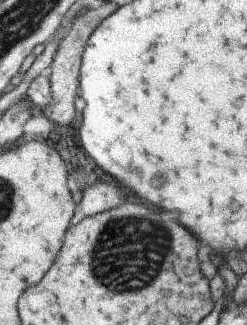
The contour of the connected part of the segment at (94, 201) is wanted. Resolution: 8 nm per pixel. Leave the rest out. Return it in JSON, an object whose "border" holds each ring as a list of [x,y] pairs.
{"border":[[[97,181],[95,185],[87,187],[81,185],[81,201],[74,206],[74,214],[71,218],[71,226],[75,225],[77,221],[81,221],[83,217],[93,215],[93,213],[99,213],[115,206],[118,206],[123,201],[123,194],[119,192],[119,189],[115,189],[115,185],[111,183],[103,183],[103,181]]]}

